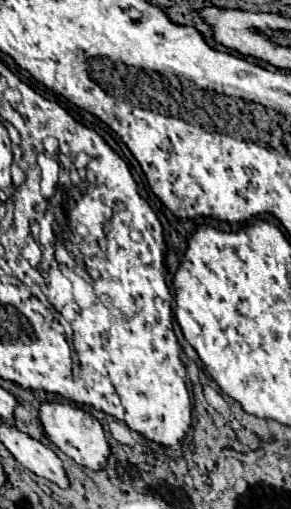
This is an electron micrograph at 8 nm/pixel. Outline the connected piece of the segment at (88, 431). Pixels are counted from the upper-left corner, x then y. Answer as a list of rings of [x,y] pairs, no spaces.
[[[46,400],[38,408],[38,416],[40,416],[42,428],[48,436],[48,440],[54,442],[64,454],[68,454],[74,462],[78,462],[82,466],[102,468],[102,464],[106,462],[106,456],[110,452],[110,446],[106,442],[106,436],[104,436],[104,430],[100,426],[100,422],[90,412],[78,408],[70,402]]]

